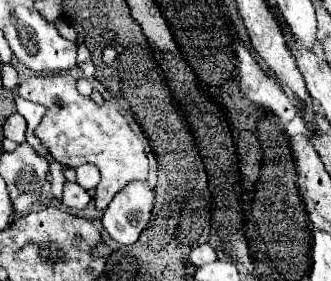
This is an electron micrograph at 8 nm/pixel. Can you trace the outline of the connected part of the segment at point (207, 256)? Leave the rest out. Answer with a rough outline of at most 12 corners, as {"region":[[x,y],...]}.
{"region":[[206,243],[190,253],[194,265],[214,263],[216,251]]}

